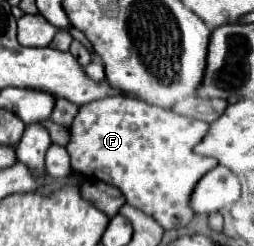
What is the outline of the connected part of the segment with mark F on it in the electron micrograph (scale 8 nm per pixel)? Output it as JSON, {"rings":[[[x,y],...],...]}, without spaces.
{"rings":[[[111,95],[107,99],[85,103],[79,109],[71,125],[71,141],[67,145],[67,153],[71,157],[71,167],[75,171],[119,187],[129,205],[157,219],[163,229],[177,229],[185,227],[195,215],[189,205],[195,185],[207,171],[211,171],[219,163],[213,157],[203,157],[193,153],[193,147],[203,139],[207,131],[209,123],[205,121],[177,115],[173,111],[163,111],[161,107],[153,107],[125,95]]]}

